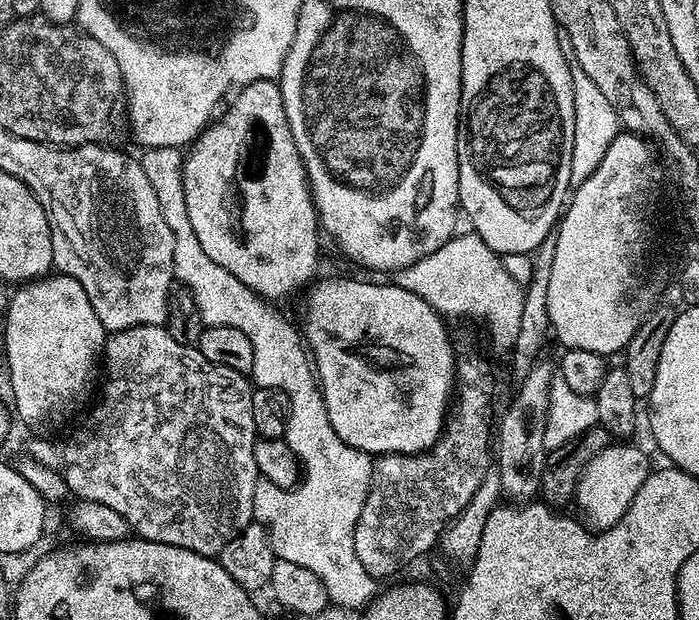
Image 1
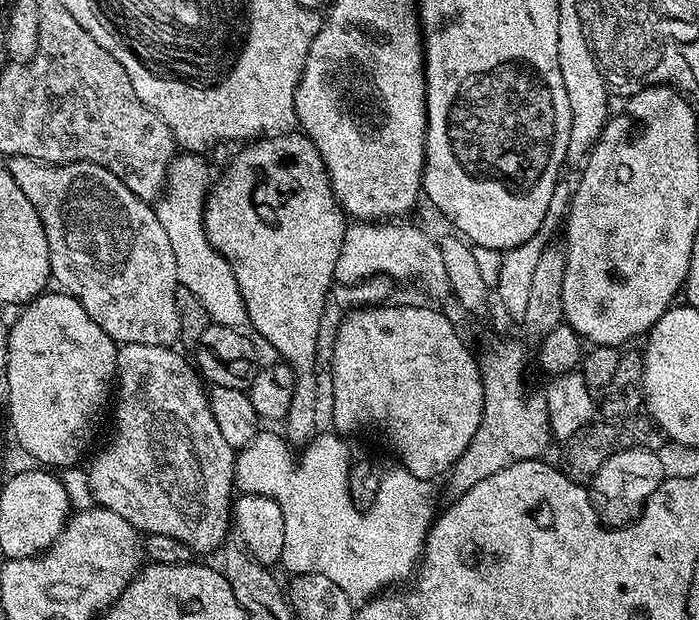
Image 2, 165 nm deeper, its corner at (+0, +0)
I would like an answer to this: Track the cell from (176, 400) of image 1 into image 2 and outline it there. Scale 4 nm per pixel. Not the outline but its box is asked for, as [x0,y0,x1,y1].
[87,344,237,553]

